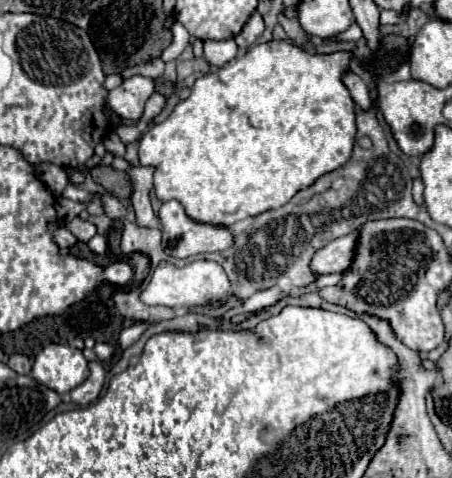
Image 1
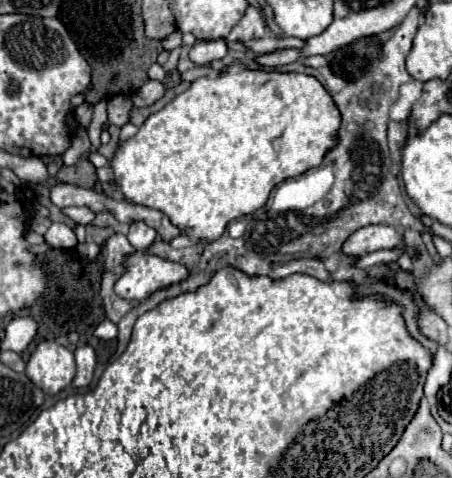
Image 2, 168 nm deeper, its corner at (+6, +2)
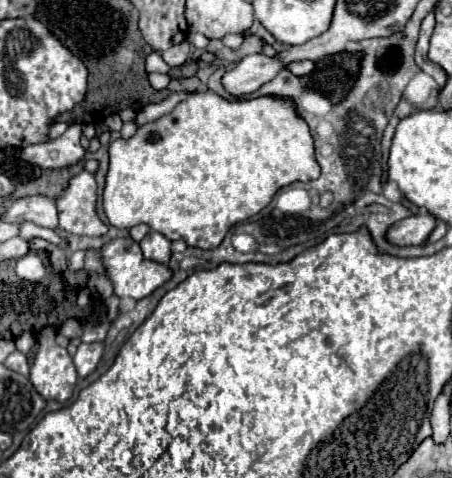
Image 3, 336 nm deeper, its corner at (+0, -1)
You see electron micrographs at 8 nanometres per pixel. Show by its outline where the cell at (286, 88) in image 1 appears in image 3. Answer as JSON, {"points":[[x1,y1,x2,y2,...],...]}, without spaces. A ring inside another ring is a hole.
{"points":[[212,90,194,92,186,100,182,100,170,114,140,126,132,138,114,140,110,144,108,152,110,152,110,168,108,168,108,176,106,176,106,188,104,188,104,194,102,194,104,212,108,216,108,222,116,228,132,228,132,226,144,222,152,230,162,232,168,240,184,238,188,246,206,248,206,250,208,248,218,248,230,226,234,226,242,220,248,220,254,214,258,214,262,208,266,208,270,204,270,200,274,198,274,194,282,186,288,186,292,182,310,182,310,180,320,176,320,166,314,158,314,138,310,134,310,128,306,126,306,120,298,114,298,108,294,106,294,98,290,98,290,96,272,96,270,94,270,96,250,98,250,100,226,100,226,98,218,96]]}

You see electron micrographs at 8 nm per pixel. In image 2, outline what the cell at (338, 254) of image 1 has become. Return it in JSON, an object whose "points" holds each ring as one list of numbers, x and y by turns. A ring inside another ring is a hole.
{"points":[[368,225,368,227,362,227,356,233,352,233,346,239,342,251,346,255,362,257,362,255,368,255,378,249,394,249,394,247,402,245,402,239,404,239,404,235,392,225]]}

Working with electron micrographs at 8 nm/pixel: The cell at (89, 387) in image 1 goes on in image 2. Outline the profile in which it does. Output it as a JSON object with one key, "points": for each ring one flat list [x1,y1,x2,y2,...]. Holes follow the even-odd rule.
{"points":[[82,345,74,351,76,359,76,377,74,377,74,387,86,387,92,381,94,367,96,367,96,353,90,345]]}

